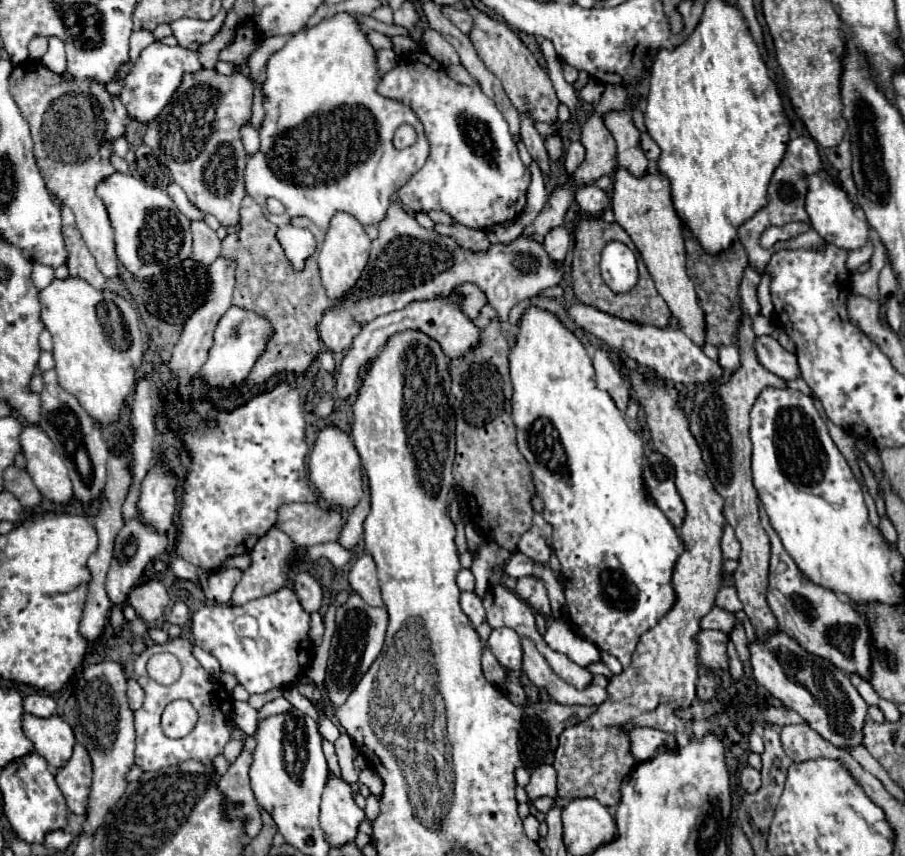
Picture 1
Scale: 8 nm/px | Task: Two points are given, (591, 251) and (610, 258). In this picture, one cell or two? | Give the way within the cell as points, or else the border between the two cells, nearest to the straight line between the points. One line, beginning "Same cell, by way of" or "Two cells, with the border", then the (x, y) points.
Two cells, with the border (636, 252), (632, 251), (624, 242), (619, 241), (609, 242), (603, 248), (600, 259), (600, 273), (605, 284), (609, 286)

